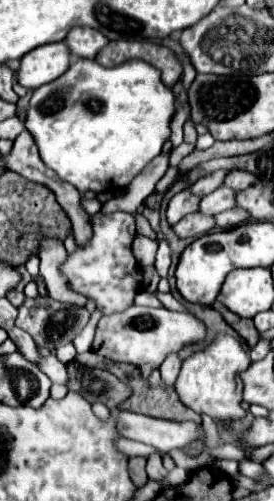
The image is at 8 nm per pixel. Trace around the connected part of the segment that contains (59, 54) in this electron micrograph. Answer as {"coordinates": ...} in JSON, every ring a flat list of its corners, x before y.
{"coordinates":[[65,42,45,44,43,48,35,48,21,58,19,68,19,84,25,88,39,88,47,82,57,80,71,66,71,52]]}

